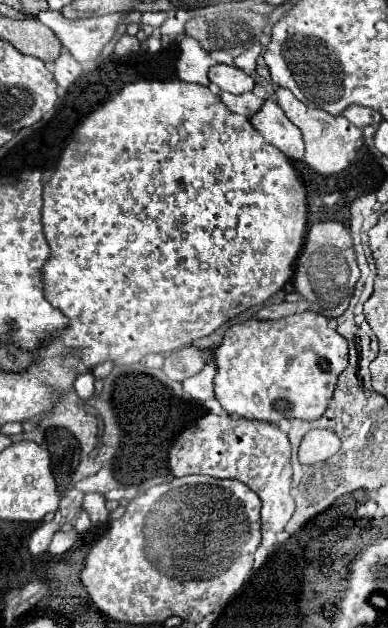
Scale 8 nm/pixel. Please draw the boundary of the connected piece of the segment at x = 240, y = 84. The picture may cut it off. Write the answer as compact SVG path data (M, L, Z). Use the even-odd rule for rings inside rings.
M215 65L209 71L209 79L211 79L211 83L219 85L221 91L227 91L233 95L247 93L255 87L255 81L245 71L231 67L231 65Z

